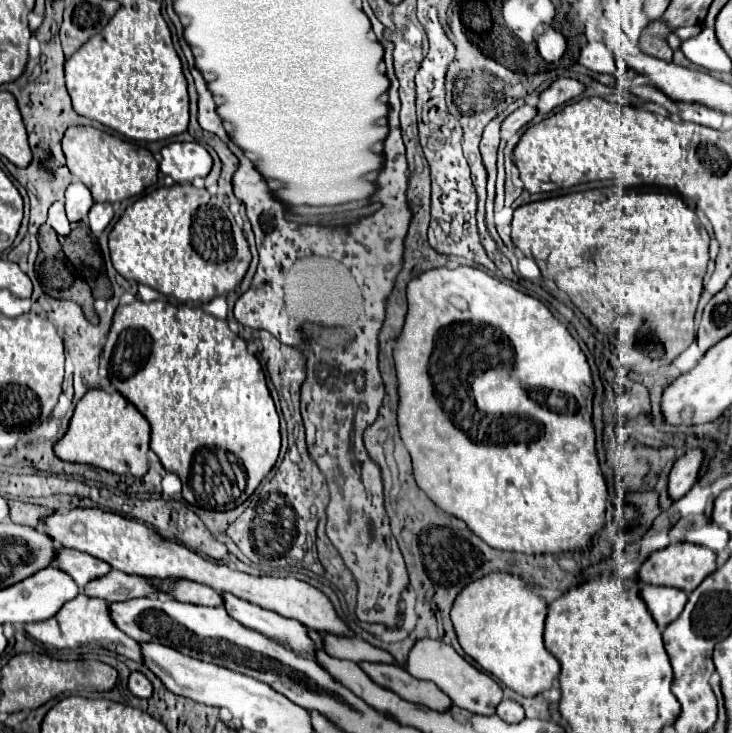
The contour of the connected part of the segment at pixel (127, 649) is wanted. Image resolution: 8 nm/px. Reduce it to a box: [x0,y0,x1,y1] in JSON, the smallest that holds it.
[26,596,144,662]

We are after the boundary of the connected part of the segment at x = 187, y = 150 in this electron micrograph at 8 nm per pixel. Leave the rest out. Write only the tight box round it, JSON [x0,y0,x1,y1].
[160,142,212,182]

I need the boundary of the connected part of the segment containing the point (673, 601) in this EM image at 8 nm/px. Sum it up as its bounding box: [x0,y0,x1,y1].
[640,584,688,630]

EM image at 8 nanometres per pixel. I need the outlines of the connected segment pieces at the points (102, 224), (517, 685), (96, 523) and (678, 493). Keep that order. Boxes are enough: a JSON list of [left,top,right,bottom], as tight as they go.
[[88,202,114,236],[452,572,560,696],[46,508,352,634],[668,448,706,500]]

